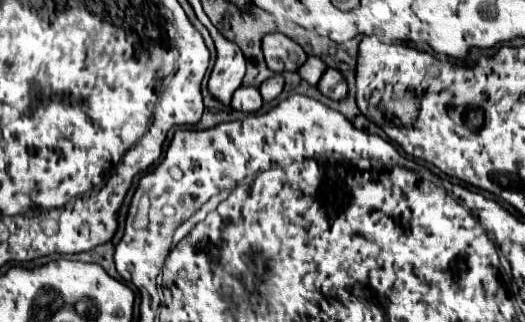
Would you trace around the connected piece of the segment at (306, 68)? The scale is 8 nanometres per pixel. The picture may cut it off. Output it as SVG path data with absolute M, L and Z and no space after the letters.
M308 56L304 66L300 66L298 74L308 82L308 84L318 84L320 74L326 70L326 64L318 56Z

